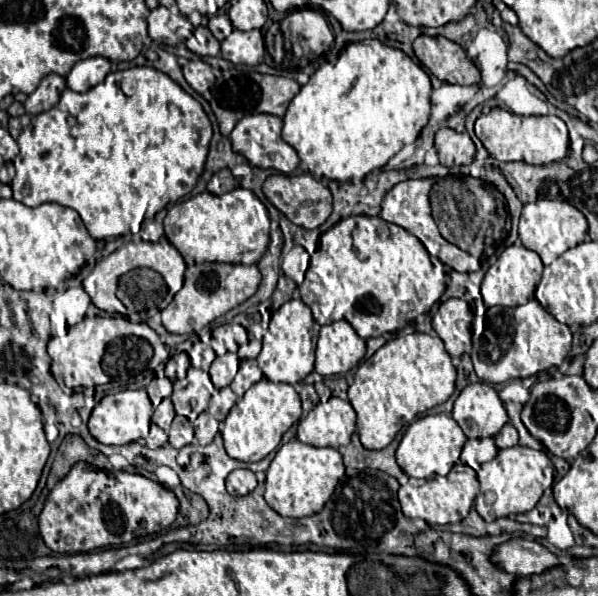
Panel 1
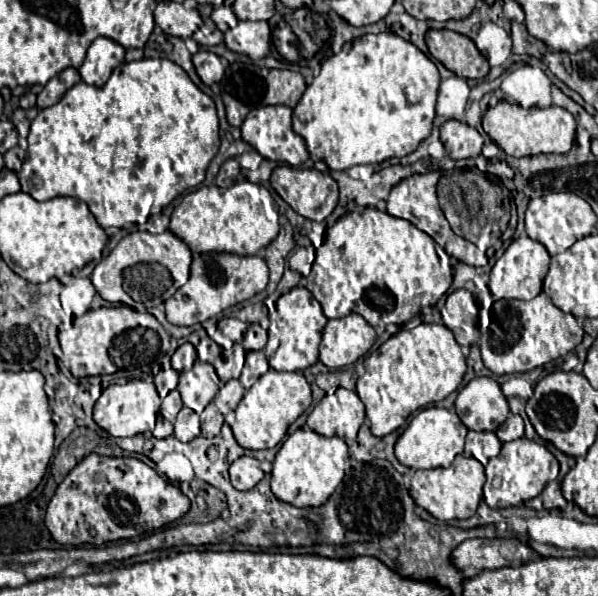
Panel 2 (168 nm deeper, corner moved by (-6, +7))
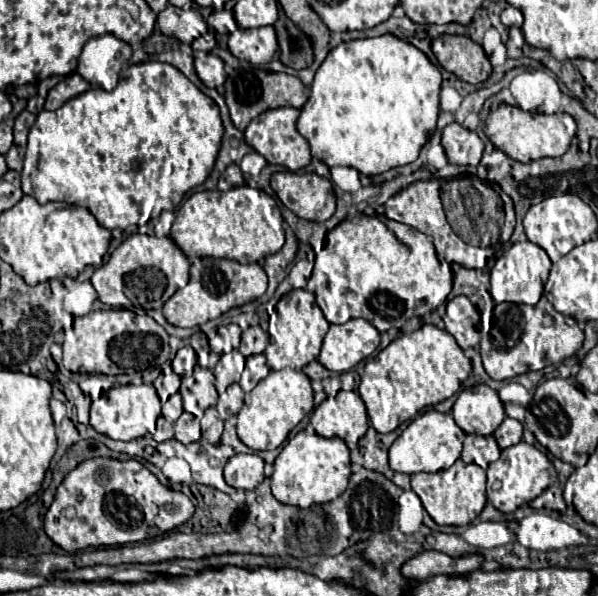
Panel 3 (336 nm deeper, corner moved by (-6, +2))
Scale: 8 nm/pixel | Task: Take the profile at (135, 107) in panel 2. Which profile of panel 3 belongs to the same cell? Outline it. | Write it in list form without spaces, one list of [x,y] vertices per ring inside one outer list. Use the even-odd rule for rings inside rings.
[[[159,61],[129,65],[127,69],[121,71],[119,83],[113,91],[89,89],[87,93],[81,93],[81,95],[73,97],[71,101],[67,101],[57,111],[41,111],[37,115],[37,121],[33,123],[33,127],[29,131],[25,165],[23,165],[23,171],[21,171],[23,193],[35,197],[41,205],[47,203],[47,201],[63,201],[63,203],[69,203],[69,205],[81,205],[81,207],[89,209],[95,215],[95,219],[99,221],[99,225],[103,225],[105,229],[115,229],[115,227],[127,229],[129,225],[145,225],[145,223],[149,223],[149,219],[153,218],[157,201],[161,197],[163,197],[165,209],[167,207],[177,207],[187,191],[201,185],[209,177],[209,173],[213,171],[219,147],[221,147],[221,137],[223,137],[223,123],[221,123],[217,103],[211,97],[207,97],[205,93],[201,93],[187,77],[183,77],[183,73],[179,69],[175,69],[173,65],[167,65],[167,63],[159,63]]]

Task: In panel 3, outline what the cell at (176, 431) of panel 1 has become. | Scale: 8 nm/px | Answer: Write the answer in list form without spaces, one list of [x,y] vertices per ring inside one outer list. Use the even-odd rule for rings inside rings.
[[[183,413],[177,421],[175,421],[175,439],[181,443],[193,443],[201,439],[200,421],[191,415],[191,413]]]

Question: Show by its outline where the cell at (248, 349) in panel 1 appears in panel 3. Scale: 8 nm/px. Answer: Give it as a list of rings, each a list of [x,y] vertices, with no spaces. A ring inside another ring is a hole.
[[[257,325],[257,327],[249,327],[247,331],[241,333],[241,345],[239,345],[239,351],[249,357],[249,355],[257,355],[257,353],[263,353],[265,347],[269,343],[269,335]]]

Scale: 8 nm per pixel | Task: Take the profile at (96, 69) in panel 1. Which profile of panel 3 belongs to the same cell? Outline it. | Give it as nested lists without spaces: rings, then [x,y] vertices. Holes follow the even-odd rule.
[[[107,33],[101,37],[93,37],[83,45],[75,71],[91,85],[111,91],[117,85],[119,71],[129,61],[129,57],[131,47],[115,35]]]

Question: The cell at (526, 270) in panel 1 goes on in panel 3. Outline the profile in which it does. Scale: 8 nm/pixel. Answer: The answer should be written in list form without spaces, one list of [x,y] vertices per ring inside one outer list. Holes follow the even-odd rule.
[[[519,241],[513,243],[493,265],[491,269],[491,297],[495,299],[495,303],[527,303],[527,305],[535,305],[541,299],[545,281],[549,277],[549,269],[551,269],[551,259],[547,257],[547,253],[543,253],[543,249],[539,249],[539,245],[531,243],[531,241]]]

